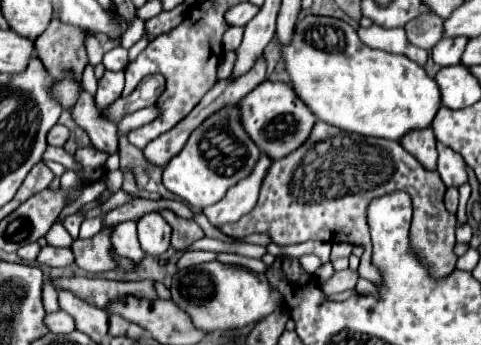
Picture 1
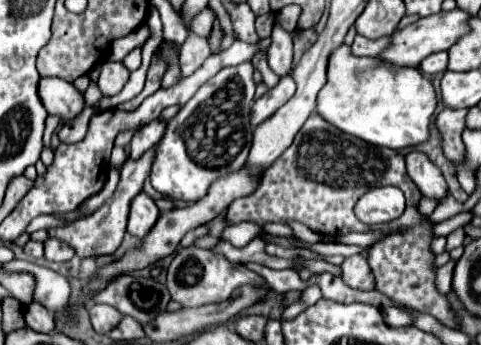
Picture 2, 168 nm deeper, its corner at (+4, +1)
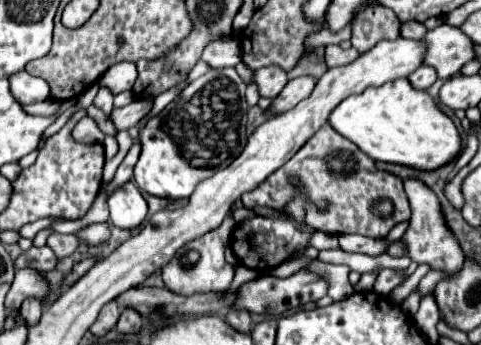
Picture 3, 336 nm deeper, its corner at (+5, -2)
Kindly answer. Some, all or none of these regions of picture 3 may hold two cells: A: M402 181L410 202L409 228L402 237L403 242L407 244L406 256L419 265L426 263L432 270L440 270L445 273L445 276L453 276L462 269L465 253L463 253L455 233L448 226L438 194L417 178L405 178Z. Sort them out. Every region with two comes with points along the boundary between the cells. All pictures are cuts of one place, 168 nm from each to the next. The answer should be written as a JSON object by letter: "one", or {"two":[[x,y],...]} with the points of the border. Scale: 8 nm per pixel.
{"A":"one"}

